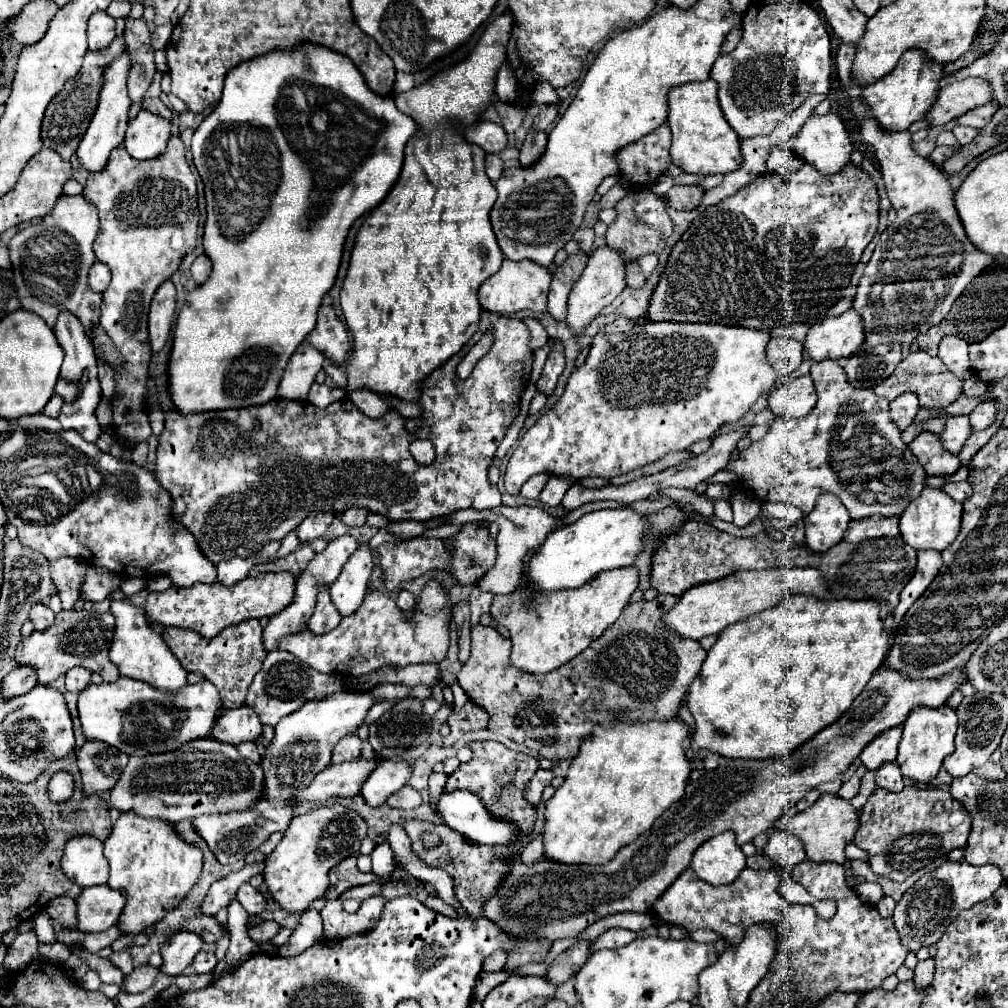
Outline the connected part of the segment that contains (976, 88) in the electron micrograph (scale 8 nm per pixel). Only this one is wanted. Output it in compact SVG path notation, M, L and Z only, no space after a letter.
M966 78L958 82L950 82L938 92L938 100L928 112L928 120L932 126L946 124L960 116L960 112L968 112L976 106L992 102L992 84L984 78Z

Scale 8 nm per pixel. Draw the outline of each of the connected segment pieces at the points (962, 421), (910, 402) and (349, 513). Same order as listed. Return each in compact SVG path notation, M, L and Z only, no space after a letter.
M950 416L946 420L946 428L944 432L940 434L942 438L942 446L952 452L952 454L958 454L962 450L962 446L966 444L966 440L974 434L970 422L968 422L968 416Z
M904 392L902 396L890 402L890 412L894 414L894 422L902 430L906 430L918 412L918 396L914 392Z
M346 508L338 518L346 526L364 526L368 512L364 508Z

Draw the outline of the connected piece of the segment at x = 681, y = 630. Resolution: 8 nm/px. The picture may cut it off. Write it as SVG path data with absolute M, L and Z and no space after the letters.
M766 568L766 570L740 570L722 580L712 580L688 588L678 596L676 604L662 616L662 624L688 640L716 636L730 624L742 622L760 610L776 606L782 598L792 594L812 594L826 598L826 582L816 568Z

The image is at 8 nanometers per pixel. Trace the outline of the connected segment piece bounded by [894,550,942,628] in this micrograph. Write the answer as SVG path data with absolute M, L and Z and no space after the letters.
M918 550L916 572L910 578L910 582L904 586L904 590L900 594L900 602L898 602L896 610L894 610L894 628L898 626L902 616L908 612L908 608L914 604L914 600L918 596L922 596L924 590L930 586L930 582L938 574L940 566L942 566L940 552L936 552L936 550Z

